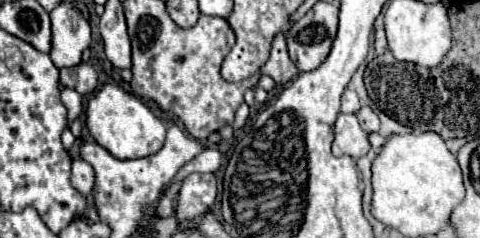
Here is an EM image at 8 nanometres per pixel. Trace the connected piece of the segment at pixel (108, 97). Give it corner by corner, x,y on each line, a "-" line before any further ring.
105,83
89,97
85,125
91,137
117,159
137,159
159,151
167,131
165,123
155,117
155,113
141,99
137,99
133,93
123,91
115,83

